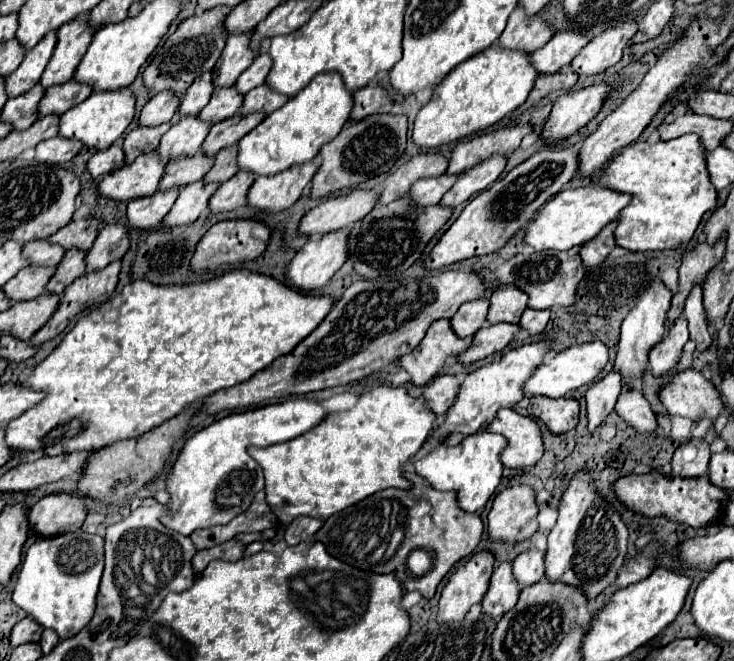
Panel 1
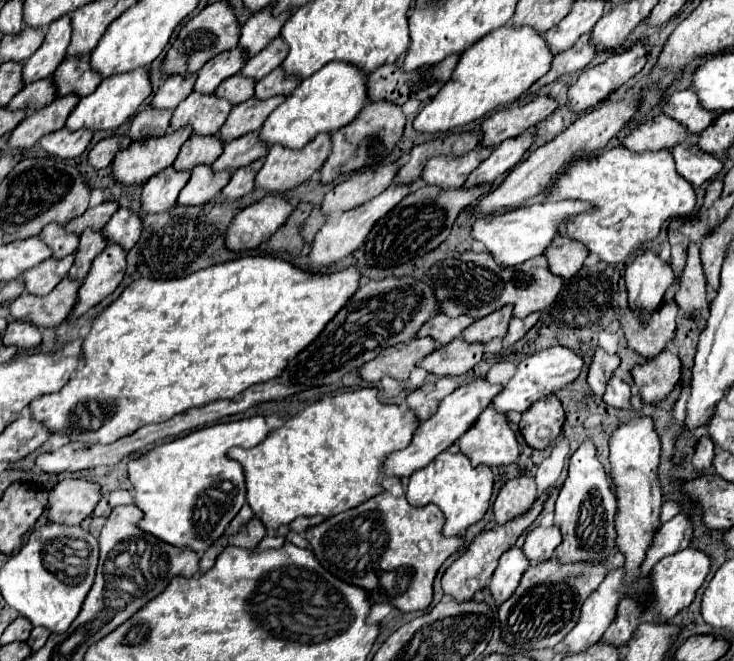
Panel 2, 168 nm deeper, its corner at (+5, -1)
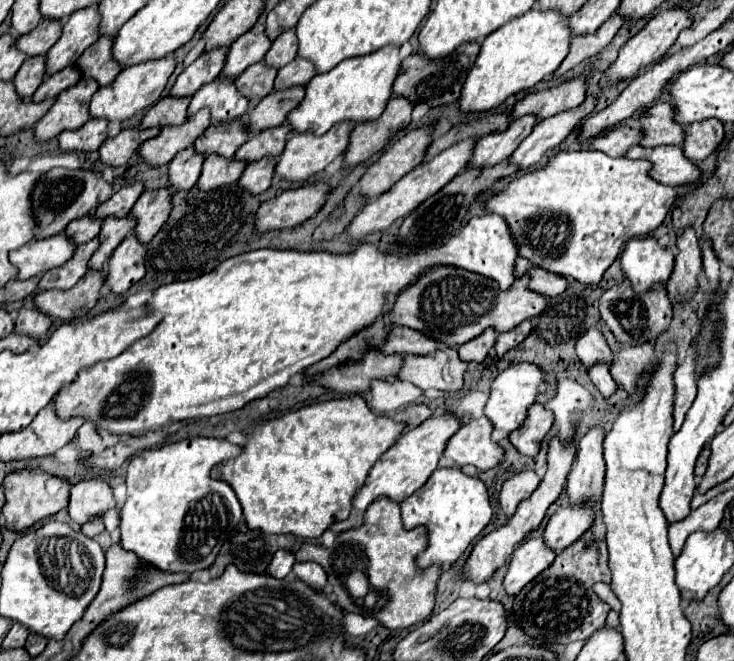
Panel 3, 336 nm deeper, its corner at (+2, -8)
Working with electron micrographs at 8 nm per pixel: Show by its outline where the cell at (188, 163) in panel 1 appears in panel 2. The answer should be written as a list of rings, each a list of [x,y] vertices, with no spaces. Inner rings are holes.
[[[192,135],[180,149],[174,169],[178,171],[192,171],[196,165],[210,165],[222,153],[222,141],[216,137],[202,137]]]

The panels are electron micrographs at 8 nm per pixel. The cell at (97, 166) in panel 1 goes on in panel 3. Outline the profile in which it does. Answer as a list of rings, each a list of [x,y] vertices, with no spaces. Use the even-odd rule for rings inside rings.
[[[125,128],[117,136],[107,138],[101,144],[101,148],[99,148],[101,160],[109,166],[123,166],[137,152],[139,144],[143,144],[149,138],[155,138],[159,132],[161,132],[161,128],[149,128],[149,130]]]

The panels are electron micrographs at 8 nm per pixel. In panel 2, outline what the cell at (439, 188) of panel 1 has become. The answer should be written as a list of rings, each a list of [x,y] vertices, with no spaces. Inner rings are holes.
[[[476,147],[462,157],[434,157],[426,163],[422,171],[422,181],[442,189],[458,189],[464,185],[466,177],[492,153],[488,147]]]

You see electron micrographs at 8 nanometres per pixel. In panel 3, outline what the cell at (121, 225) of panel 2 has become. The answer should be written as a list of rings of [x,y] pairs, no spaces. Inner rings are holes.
[[[169,188],[147,190],[131,208],[131,214],[137,216],[135,236],[141,242],[151,242],[151,238],[159,232],[159,228],[167,222],[171,212],[171,192]]]

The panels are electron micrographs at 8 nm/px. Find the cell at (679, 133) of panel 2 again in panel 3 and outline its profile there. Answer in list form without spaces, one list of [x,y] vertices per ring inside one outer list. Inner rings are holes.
[[[615,126],[613,130],[595,136],[589,144],[591,150],[601,150],[607,156],[619,158],[625,156],[625,152],[635,146],[641,140],[641,130],[639,128],[629,128],[629,126]]]

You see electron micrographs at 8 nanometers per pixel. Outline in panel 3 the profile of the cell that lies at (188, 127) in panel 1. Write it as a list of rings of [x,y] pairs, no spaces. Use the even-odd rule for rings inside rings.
[[[217,76],[215,80],[203,84],[203,88],[193,94],[189,114],[195,114],[205,106],[211,110],[213,124],[231,122],[249,110],[249,98],[237,92],[233,78]]]

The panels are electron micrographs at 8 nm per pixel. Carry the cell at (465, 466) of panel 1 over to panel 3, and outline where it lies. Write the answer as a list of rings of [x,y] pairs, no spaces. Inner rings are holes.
[[[437,468],[417,492],[401,502],[401,514],[403,526],[407,530],[417,526],[427,528],[429,542],[425,552],[417,556],[417,566],[421,570],[431,566],[449,570],[475,540],[475,536],[489,524],[493,510],[489,504],[487,488],[479,478],[465,476],[459,468]]]

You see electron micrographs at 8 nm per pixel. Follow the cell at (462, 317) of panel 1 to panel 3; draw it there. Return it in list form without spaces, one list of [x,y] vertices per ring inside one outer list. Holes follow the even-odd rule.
[[[397,326],[397,328],[393,328],[393,332],[389,332],[381,350],[403,354],[403,356],[405,354],[429,354],[429,352],[437,350],[437,342],[423,334],[417,334],[415,330]]]

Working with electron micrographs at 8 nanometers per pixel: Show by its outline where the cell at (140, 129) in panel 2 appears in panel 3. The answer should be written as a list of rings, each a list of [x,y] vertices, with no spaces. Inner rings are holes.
[[[165,96],[157,104],[153,104],[141,122],[141,128],[151,128],[151,126],[179,126],[187,120],[187,106],[191,98],[175,98],[175,96]]]

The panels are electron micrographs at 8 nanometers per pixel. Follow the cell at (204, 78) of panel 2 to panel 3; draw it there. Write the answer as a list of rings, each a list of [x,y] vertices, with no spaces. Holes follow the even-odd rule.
[[[245,32],[243,36],[239,36],[231,48],[229,48],[229,56],[227,56],[227,64],[223,68],[225,76],[239,76],[247,66],[251,66],[257,60],[263,60],[267,50],[271,48],[271,40],[267,34],[253,34],[253,32]]]

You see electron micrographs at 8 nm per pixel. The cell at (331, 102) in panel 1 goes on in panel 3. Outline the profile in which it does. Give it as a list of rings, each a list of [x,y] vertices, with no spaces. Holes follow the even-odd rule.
[[[381,48],[381,52],[373,52],[373,56],[361,56],[361,60],[345,60],[345,64],[337,64],[333,72],[317,74],[307,84],[305,100],[287,116],[287,124],[295,132],[313,132],[323,134],[333,124],[351,120],[353,124],[375,120],[381,116],[389,102],[389,88],[393,88],[393,76],[401,72],[399,48]]]

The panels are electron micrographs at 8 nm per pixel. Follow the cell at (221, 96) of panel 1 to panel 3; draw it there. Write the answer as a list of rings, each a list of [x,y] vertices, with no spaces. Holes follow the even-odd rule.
[[[257,62],[253,66],[249,66],[239,78],[237,78],[237,90],[251,98],[251,100],[257,100],[257,98],[263,98],[267,94],[273,92],[273,82],[275,82],[275,76],[277,76],[277,68],[269,68],[265,62]]]

